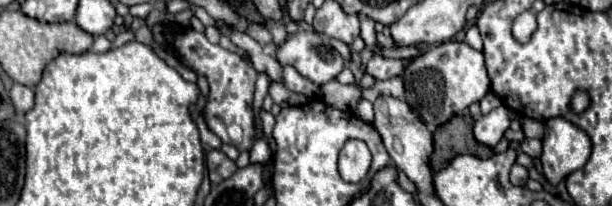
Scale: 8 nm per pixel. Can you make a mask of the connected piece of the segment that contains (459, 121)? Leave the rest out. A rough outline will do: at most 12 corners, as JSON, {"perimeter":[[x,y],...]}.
{"perimeter":[[455,115],[435,131],[431,169],[459,153],[487,159],[473,137],[473,117]]}

